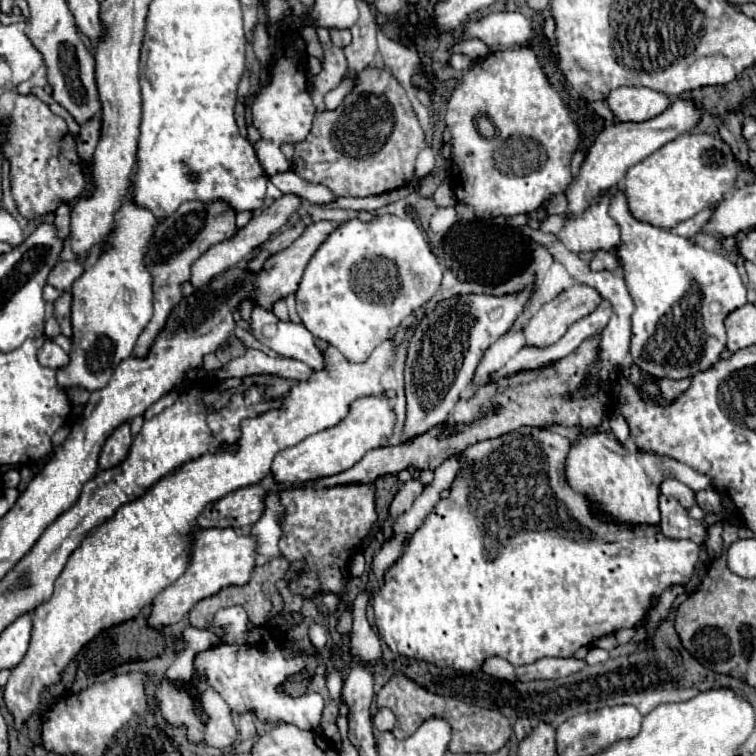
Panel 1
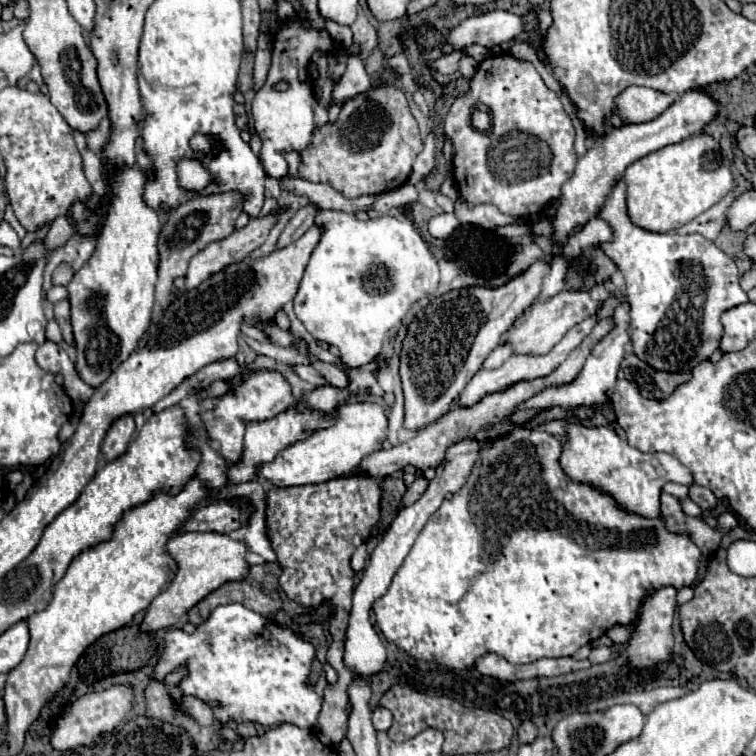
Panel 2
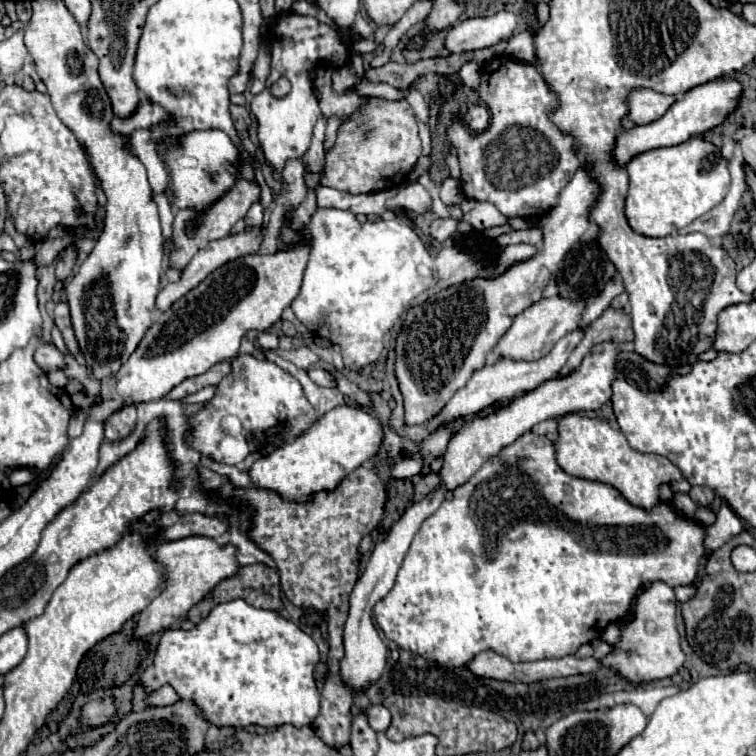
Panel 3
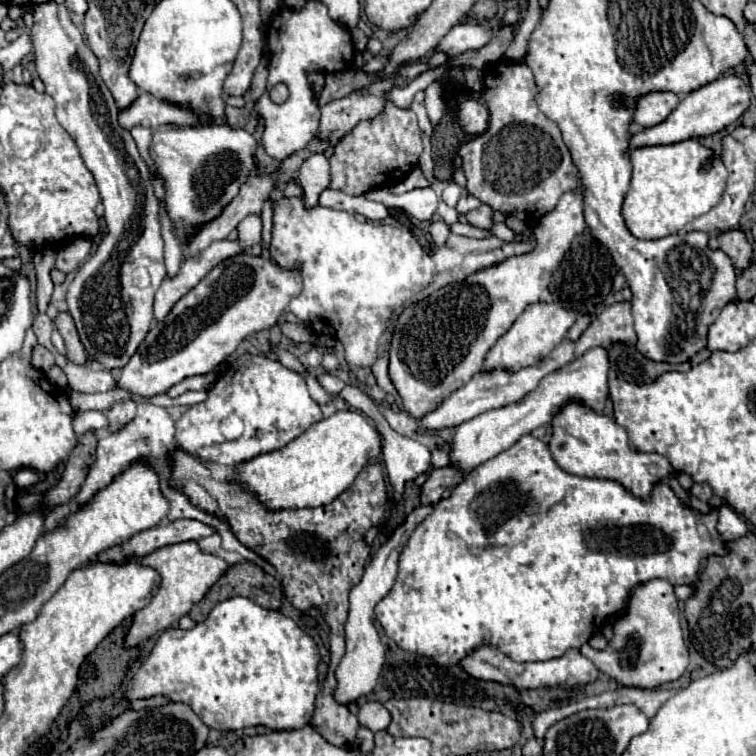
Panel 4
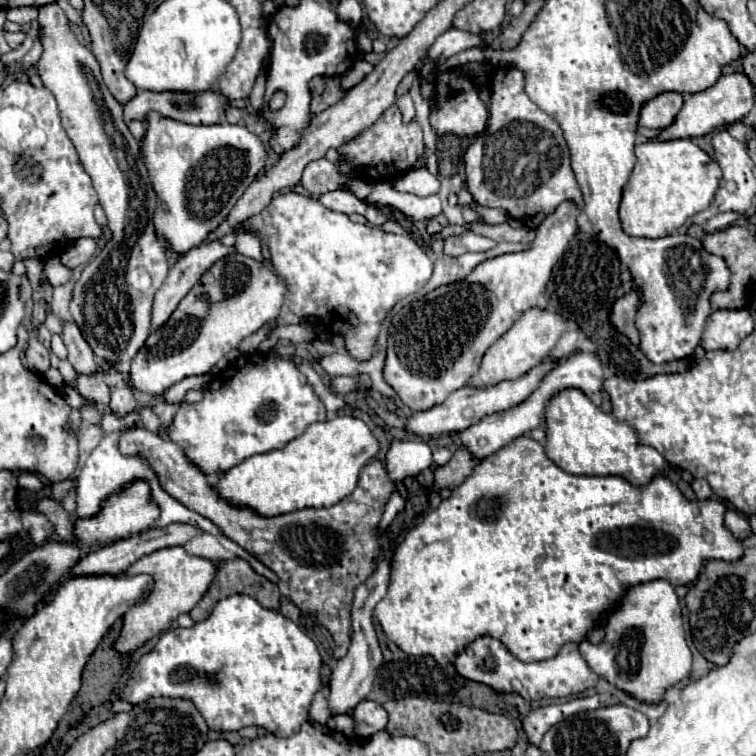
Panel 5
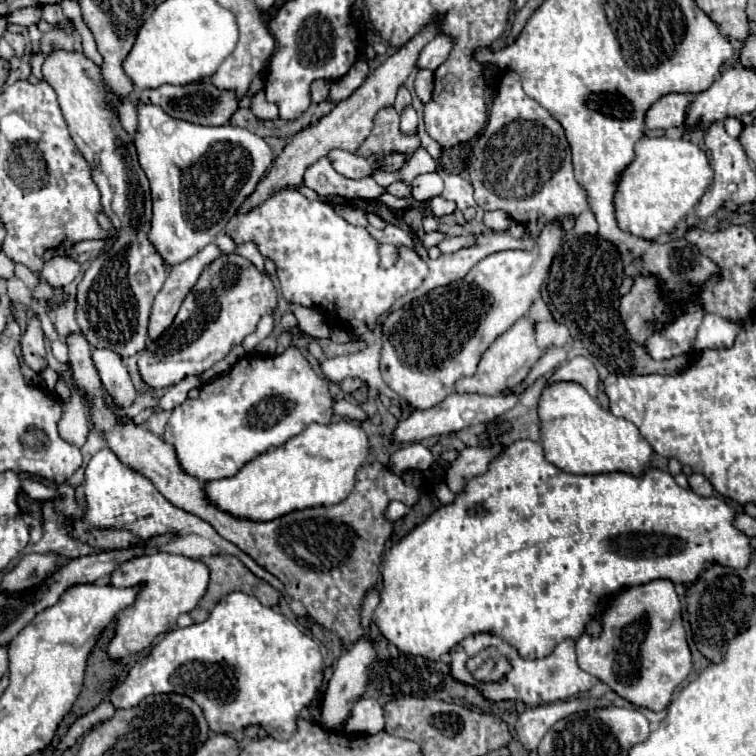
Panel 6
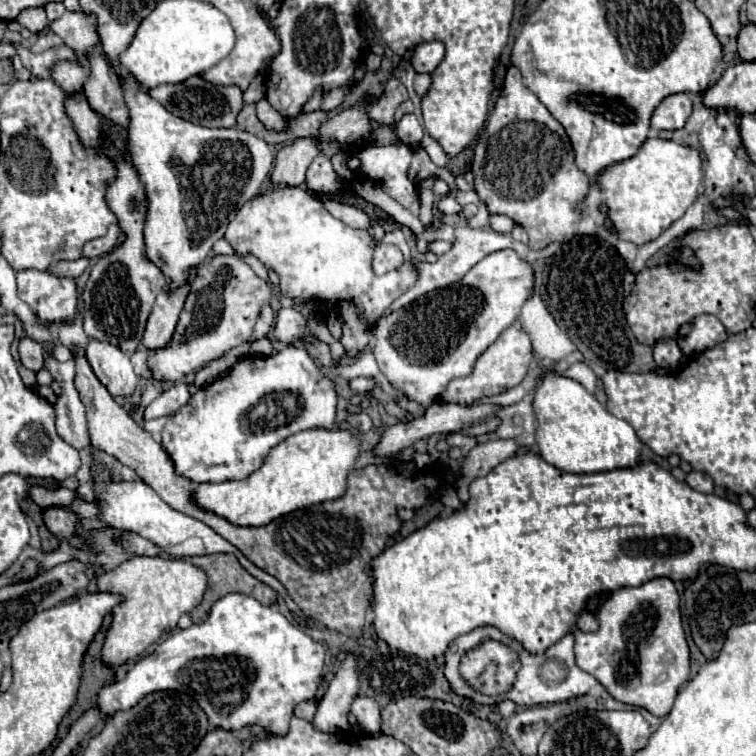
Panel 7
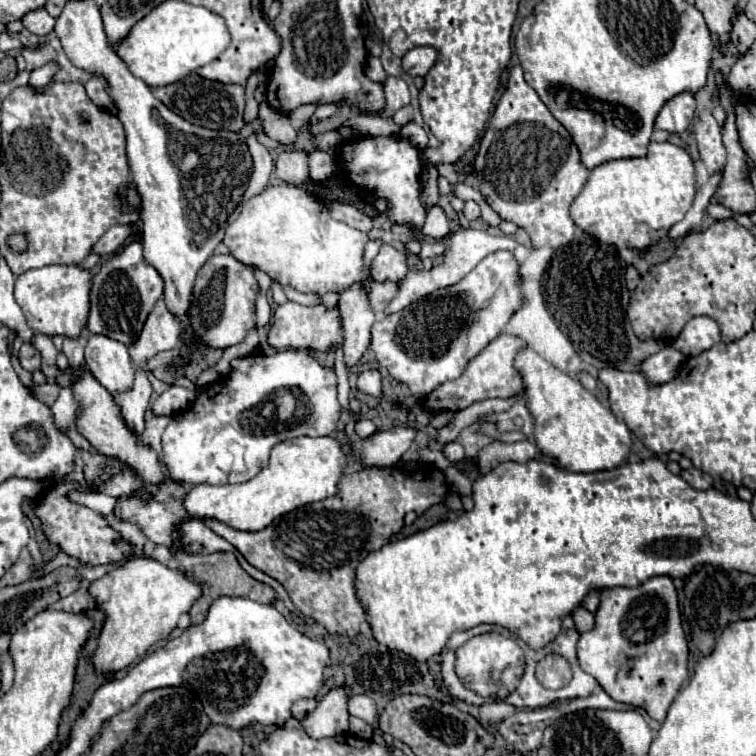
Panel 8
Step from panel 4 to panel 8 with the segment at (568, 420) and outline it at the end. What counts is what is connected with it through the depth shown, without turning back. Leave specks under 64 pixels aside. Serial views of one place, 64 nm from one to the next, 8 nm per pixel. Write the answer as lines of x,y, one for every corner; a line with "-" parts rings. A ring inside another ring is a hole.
524,348
516,356
516,368
524,378
526,402
536,418
536,446
542,454
570,472
612,470
626,464
632,452
632,434
628,426
614,418
578,380
554,368
534,350

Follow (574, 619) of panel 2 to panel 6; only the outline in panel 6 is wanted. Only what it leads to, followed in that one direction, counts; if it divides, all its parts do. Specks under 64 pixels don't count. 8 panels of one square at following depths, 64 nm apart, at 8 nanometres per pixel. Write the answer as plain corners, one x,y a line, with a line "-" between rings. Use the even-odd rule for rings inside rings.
516,440
504,446
502,454
490,462
488,470
480,476
474,476
466,482
462,494
456,494
452,504
440,506
434,510
422,524
418,524
412,532
408,532
398,544
390,548
384,556
382,580
380,580
380,604
374,610
374,624
380,628
386,640
390,640
404,654
418,654
430,660
440,660
448,654
458,642
478,632
498,634
510,646
520,650
522,658
544,658
552,654
554,646
558,646
566,638
580,638
586,630
586,624
598,614
602,602
612,600
626,586
640,586
658,578
666,578
674,584
690,584
698,578
700,568
706,562
718,562
730,568
744,568
750,562
750,538
732,526
736,510
724,502
724,498
702,498
692,490
680,488
668,472
646,470
642,476
630,476
622,472
612,474
596,474
596,476
576,476
562,472
554,464
544,458
544,450
540,442
532,440

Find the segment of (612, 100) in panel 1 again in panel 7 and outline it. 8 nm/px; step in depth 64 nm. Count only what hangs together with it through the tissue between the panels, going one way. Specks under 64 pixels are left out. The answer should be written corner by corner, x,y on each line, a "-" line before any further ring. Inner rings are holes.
688,94
666,96
654,110
650,126
654,130
678,130
684,128
686,120
692,114
692,100

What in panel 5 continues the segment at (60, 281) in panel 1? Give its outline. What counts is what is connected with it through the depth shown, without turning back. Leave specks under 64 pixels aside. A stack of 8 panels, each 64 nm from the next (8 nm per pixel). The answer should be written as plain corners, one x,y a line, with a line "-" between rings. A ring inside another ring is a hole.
78,238
78,240
60,256
60,262
62,262
66,268
82,266
82,264
86,264
86,262
94,256
96,246
98,246
98,244
96,244
94,238

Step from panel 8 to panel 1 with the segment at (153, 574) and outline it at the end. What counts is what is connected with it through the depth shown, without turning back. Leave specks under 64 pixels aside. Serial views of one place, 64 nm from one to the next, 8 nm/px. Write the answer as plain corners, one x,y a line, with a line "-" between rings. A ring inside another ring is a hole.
234,528
200,530
192,544
192,558
190,558
188,570
176,582
172,582
166,590
162,590
162,594
158,594
154,598
148,624
152,628
176,624
202,598
214,596
214,594
218,594
218,590
226,588
226,586
244,586
246,582
250,582
254,566
256,566
256,562
254,562
256,548
258,548
258,538
250,532
238,534

